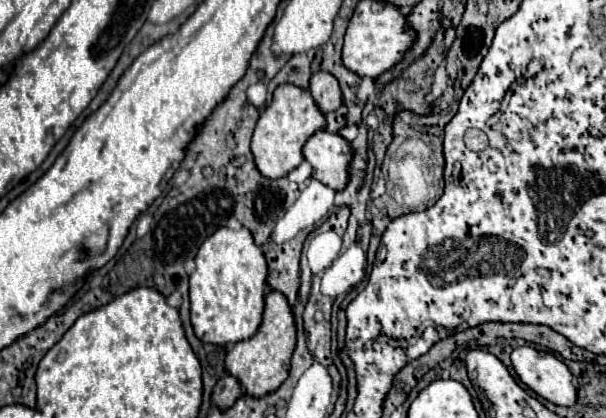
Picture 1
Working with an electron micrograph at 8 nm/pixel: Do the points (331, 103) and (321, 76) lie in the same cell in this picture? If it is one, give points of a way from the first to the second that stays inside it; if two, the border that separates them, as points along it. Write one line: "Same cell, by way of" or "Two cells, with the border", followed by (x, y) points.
Same cell, by way of (332, 90)

